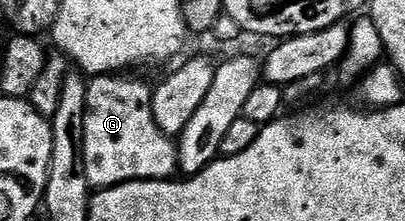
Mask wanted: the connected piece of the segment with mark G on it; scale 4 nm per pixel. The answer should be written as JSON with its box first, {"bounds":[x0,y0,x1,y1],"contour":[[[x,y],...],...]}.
{"bounds":[83,74,177,190],"contour":[[[123,74],[97,76],[87,85],[83,165],[88,185],[95,190],[134,180],[170,180],[177,172],[176,141],[163,135],[151,114],[152,85],[125,77]]]}

